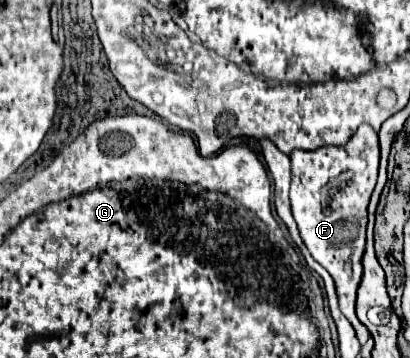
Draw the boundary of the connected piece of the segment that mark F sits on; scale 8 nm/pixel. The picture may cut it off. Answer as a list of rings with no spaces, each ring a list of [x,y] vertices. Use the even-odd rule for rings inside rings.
[[[361,124],[345,146],[321,146],[317,150],[291,152],[291,208],[301,238],[311,256],[333,276],[339,308],[353,324],[357,340],[367,342],[369,330],[355,314],[355,292],[361,280],[361,256],[365,250],[367,204],[377,180],[379,140],[369,124]],[[349,172],[349,176],[343,176]],[[329,194],[329,210],[323,210],[323,198]]]

